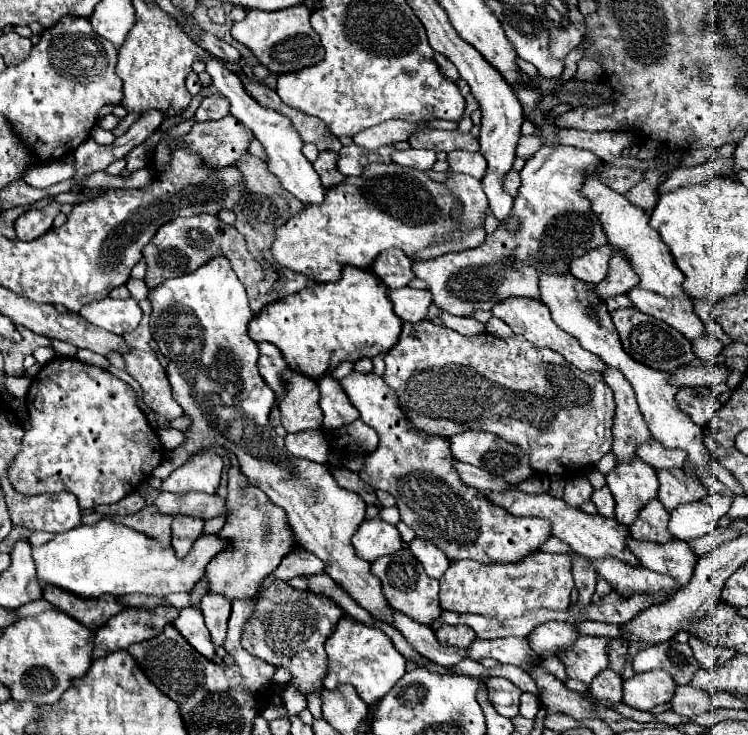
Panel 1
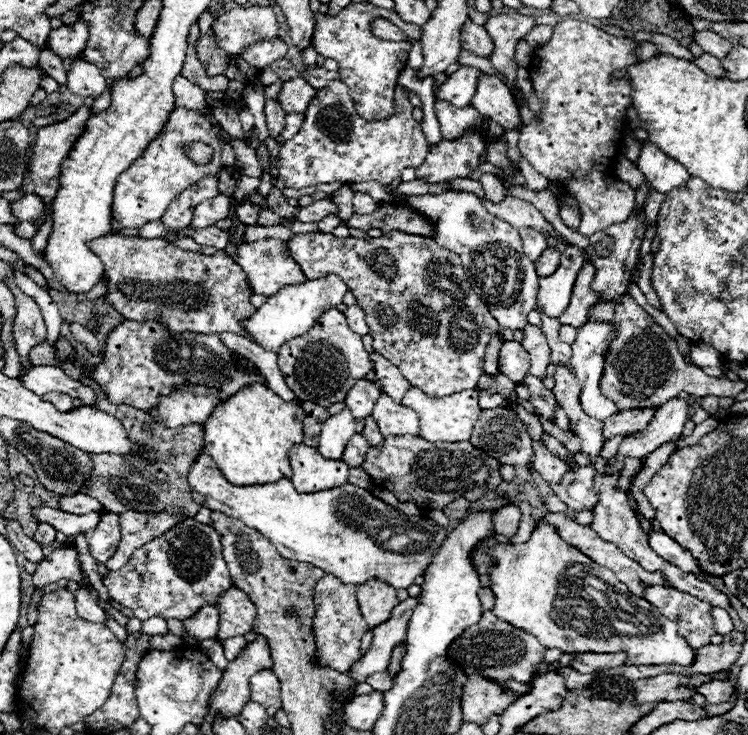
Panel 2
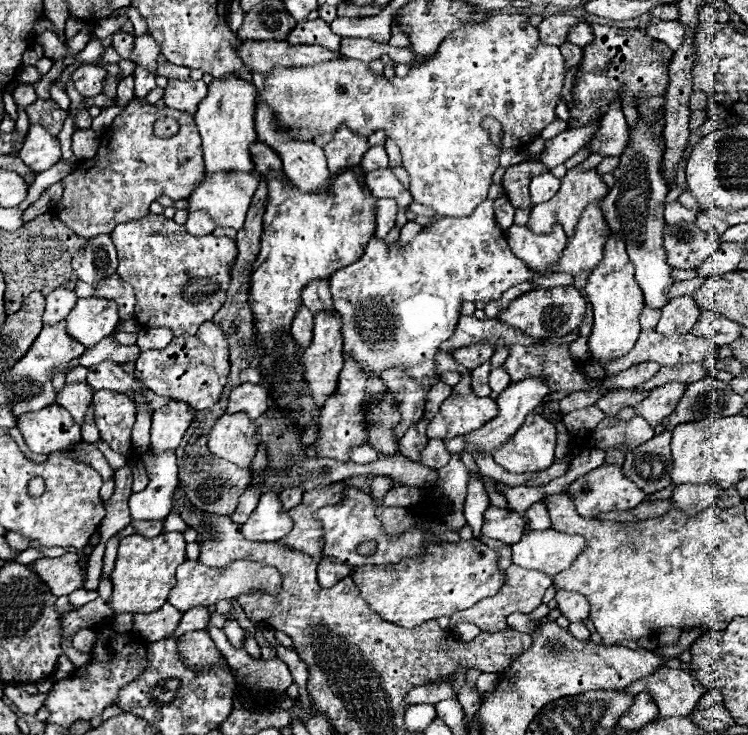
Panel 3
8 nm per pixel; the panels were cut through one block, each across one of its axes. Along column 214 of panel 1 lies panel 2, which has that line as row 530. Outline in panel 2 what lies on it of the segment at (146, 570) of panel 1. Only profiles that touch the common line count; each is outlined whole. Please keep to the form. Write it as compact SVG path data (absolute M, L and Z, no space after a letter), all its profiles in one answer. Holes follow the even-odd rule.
M544 524L538 526L530 540L524 544L494 544L488 548L492 556L492 566L488 576L492 580L490 590L496 596L492 612L524 632L530 632L542 646L560 648L562 652L604 652L618 654L626 652L626 666L642 666L642 664L680 664L688 666L694 662L694 648L686 644L678 636L678 624L666 620L650 602L638 598L622 584L614 572L596 564L588 556L584 556L578 548L566 544L554 526Z

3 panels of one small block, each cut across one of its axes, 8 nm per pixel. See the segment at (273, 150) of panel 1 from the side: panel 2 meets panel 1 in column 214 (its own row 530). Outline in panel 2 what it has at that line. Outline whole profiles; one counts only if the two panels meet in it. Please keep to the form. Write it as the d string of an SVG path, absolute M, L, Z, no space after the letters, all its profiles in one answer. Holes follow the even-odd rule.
M36 508L34 514L38 522L48 522L58 532L64 532L70 538L74 538L76 534L86 534L88 530L94 530L100 522L98 512L88 512L86 516L74 516L62 510L54 510L54 508Z

